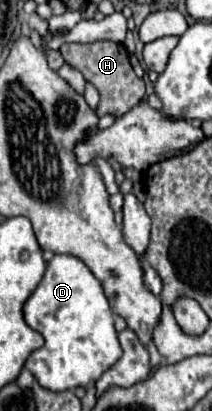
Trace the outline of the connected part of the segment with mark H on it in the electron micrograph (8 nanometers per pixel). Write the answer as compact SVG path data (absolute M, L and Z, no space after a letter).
M95 41L95 43L63 43L61 45L61 55L63 59L79 69L83 73L83 77L93 83L101 95L99 107L97 107L97 115L103 117L107 113L115 113L117 117L125 115L127 111L131 111L131 107L139 105L145 97L145 83L141 77L135 75L131 63L129 63L129 53L121 43L115 41Z

